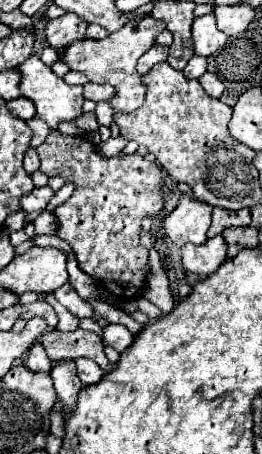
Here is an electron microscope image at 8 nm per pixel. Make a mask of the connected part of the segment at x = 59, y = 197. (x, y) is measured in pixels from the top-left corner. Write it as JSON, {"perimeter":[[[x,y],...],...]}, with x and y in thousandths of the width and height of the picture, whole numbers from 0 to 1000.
{"perimeter":[[[248,403],[248,407],[195,434],[195,443],[187,443],[187,452],[179,452],[179,465],[187,465],[187,469],[210,469],[210,460],[271,434],[271,425],[279,425],[279,403]]]}

